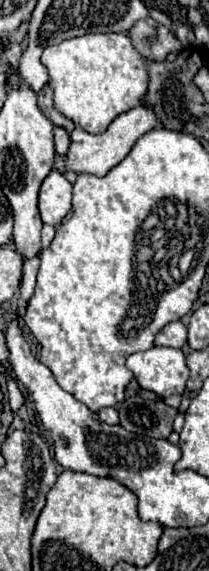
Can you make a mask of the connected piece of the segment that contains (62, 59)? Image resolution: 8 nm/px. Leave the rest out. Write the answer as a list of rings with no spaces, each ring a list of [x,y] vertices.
[[[85,34],[79,38],[63,40],[61,44],[49,46],[43,50],[41,62],[48,71],[48,83],[53,88],[53,100],[55,108],[75,122],[75,126],[81,126],[85,132],[101,134],[109,128],[109,124],[123,112],[135,108],[141,104],[145,92],[147,92],[147,66],[145,58],[133,48],[127,34]]]

